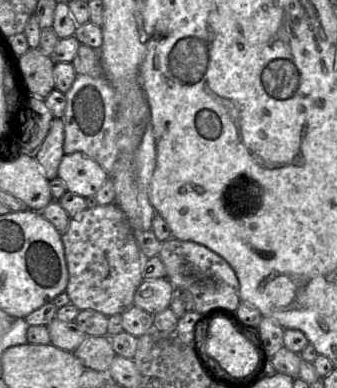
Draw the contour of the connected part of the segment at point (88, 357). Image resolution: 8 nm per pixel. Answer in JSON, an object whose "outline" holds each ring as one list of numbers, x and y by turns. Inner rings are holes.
{"outline":[[86,336,73,352,86,369,108,371,116,356,109,336]]}

